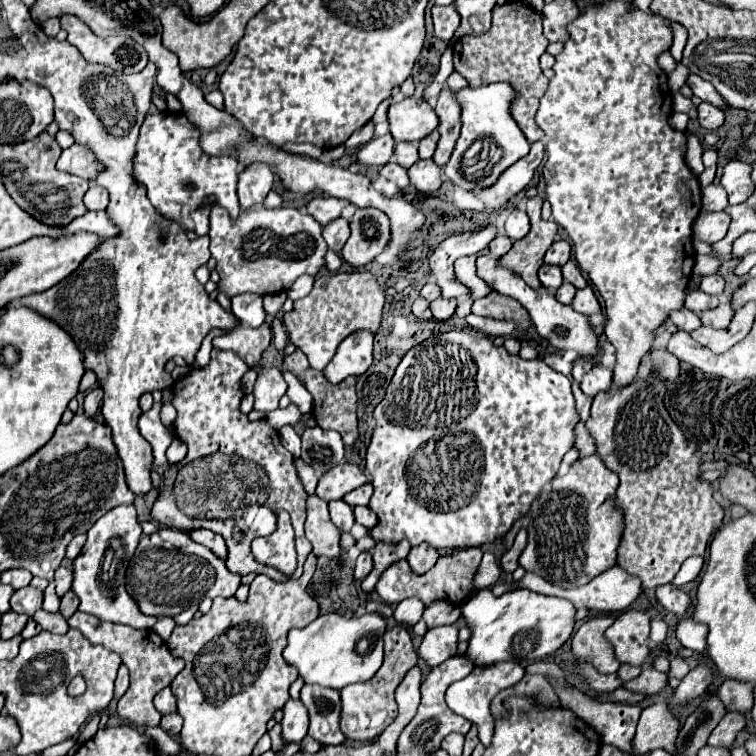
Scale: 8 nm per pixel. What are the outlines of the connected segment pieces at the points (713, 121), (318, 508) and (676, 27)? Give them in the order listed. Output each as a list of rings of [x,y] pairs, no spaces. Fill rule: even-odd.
[[[701,103],[697,109],[699,109],[699,123],[701,123],[701,127],[705,127],[705,129],[717,129],[717,127],[723,125],[725,113],[721,109],[717,109],[715,105]]]
[[[307,495],[307,521],[305,521],[307,539],[313,545],[313,553],[317,557],[325,555],[329,559],[337,559],[341,553],[341,531],[331,523],[327,501],[317,495]]]
[[[669,21],[669,25],[673,27],[673,45],[671,45],[671,55],[681,61],[681,51],[685,47],[685,41],[687,41],[687,29],[677,23],[677,21]]]

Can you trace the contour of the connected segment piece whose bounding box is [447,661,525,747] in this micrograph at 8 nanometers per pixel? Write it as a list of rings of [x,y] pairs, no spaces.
[[[495,663],[495,665],[487,665],[487,667],[475,667],[465,679],[453,683],[447,689],[447,705],[453,713],[465,717],[467,721],[475,723],[479,727],[479,741],[489,747],[491,745],[491,737],[495,731],[495,717],[491,715],[491,701],[493,697],[509,687],[515,687],[525,675],[525,669],[519,663]]]

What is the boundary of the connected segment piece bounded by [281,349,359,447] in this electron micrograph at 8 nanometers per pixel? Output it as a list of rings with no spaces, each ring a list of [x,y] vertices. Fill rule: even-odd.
[[[295,349],[295,353],[291,355],[285,355],[283,357],[283,371],[289,371],[293,373],[295,377],[303,379],[303,385],[305,389],[313,395],[313,409],[311,409],[311,415],[315,417],[317,425],[321,429],[335,429],[337,433],[341,433],[343,437],[343,443],[347,447],[351,447],[359,433],[357,433],[357,393],[355,393],[355,383],[357,383],[357,377],[347,377],[345,381],[333,385],[329,381],[325,381],[325,375],[323,371],[317,371],[309,365],[305,353],[301,353],[301,349]]]

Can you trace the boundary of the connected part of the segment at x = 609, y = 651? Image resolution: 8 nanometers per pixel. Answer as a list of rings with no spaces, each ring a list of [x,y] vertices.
[[[599,615],[587,619],[571,639],[571,651],[577,659],[591,663],[599,673],[615,673],[619,661],[613,655],[613,647],[605,639],[605,629],[615,621],[613,615]]]

